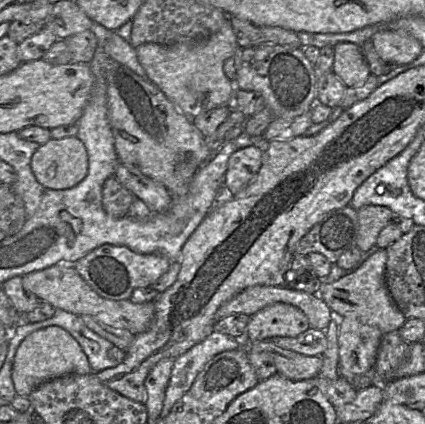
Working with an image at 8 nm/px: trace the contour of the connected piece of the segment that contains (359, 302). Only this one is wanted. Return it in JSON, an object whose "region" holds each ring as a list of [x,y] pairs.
{"region":[[[377,249],[360,266],[331,283],[322,283],[319,296],[338,318],[354,316],[377,327],[383,334],[399,330],[407,320],[394,303],[385,281],[387,253]]]}

